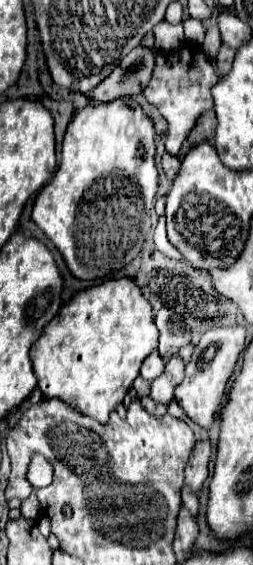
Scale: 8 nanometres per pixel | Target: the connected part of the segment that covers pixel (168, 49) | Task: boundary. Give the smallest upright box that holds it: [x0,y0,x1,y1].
[153,20,183,54]

